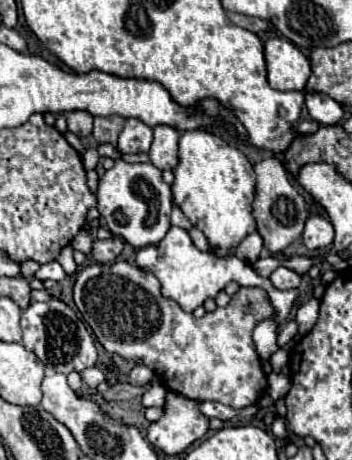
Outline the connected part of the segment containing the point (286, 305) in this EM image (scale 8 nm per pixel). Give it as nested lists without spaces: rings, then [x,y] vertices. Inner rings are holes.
[[[172,226],[172,228],[168,230],[168,234],[164,236],[162,242],[138,250],[138,254],[136,254],[136,264],[138,264],[142,270],[152,272],[152,274],[160,280],[160,284],[162,284],[162,294],[164,294],[166,298],[172,298],[174,302],[178,302],[178,306],[180,306],[184,312],[192,312],[194,308],[202,306],[206,298],[216,298],[216,294],[218,294],[220,290],[224,290],[224,286],[226,286],[228,282],[238,282],[240,286],[260,286],[260,288],[264,288],[264,290],[268,292],[268,296],[270,296],[274,308],[276,308],[276,318],[274,318],[274,320],[264,320],[264,322],[260,322],[260,324],[254,328],[254,344],[256,344],[256,350],[258,350],[260,358],[266,360],[266,362],[270,362],[270,356],[280,350],[278,340],[276,340],[276,338],[278,338],[278,328],[280,328],[282,322],[288,318],[288,314],[290,314],[290,310],[292,310],[292,304],[296,302],[296,298],[298,298],[298,294],[300,294],[298,288],[292,288],[292,290],[278,290],[278,288],[274,288],[274,284],[270,282],[270,278],[264,278],[264,276],[256,274],[248,262],[242,262],[242,260],[238,260],[236,256],[230,256],[230,258],[222,260],[222,258],[218,258],[218,256],[214,256],[214,254],[210,254],[210,252],[198,250],[198,248],[192,244],[188,232],[182,230],[182,228],[176,228],[176,226]]]

